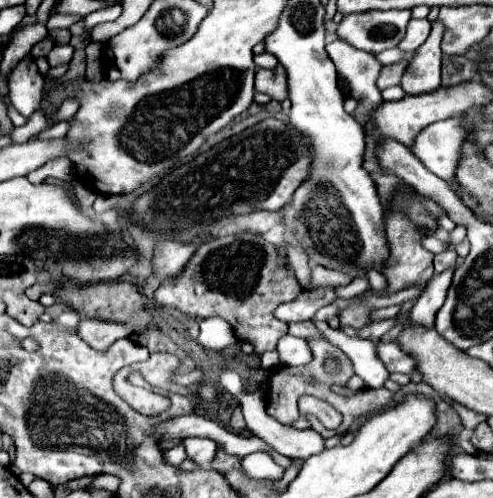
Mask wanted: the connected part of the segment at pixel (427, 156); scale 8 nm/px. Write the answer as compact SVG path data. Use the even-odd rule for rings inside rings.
M465 117L437 121L417 135L411 151L421 159L421 163L425 163L429 171L447 183L453 183L461 163L461 149L469 135L471 127L467 125Z

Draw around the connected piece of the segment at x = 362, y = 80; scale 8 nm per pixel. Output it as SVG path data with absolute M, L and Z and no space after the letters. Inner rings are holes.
M335 39L327 45L327 53L335 63L337 71L349 81L353 97L359 101L355 115L359 119L367 119L369 113L383 103L381 91L377 89L375 81L383 69L373 53L361 51L345 43L343 39Z

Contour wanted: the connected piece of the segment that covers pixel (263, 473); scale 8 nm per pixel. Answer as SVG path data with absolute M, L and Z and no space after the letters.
M257 451L241 459L241 471L247 479L261 481L261 479L281 479L283 469L269 457L269 453Z

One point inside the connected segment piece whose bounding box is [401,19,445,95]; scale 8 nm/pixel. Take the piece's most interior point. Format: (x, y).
(423, 73)

